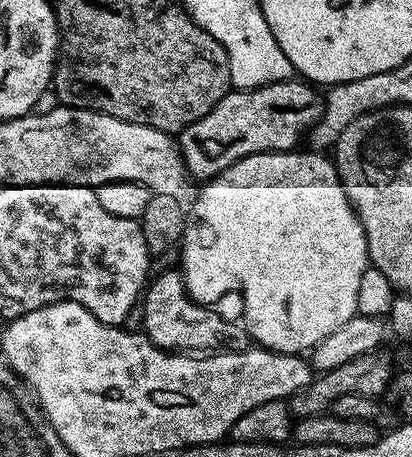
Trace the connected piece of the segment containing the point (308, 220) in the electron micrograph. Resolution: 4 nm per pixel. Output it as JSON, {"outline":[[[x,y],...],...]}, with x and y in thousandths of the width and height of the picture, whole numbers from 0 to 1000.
{"outline":[[[692,330],[687,335],[619,335],[597,348],[573,352],[549,374],[502,398],[505,405],[488,418],[476,435],[476,449],[485,457],[505,457],[505,477],[456,497],[444,516],[437,562],[432,554],[432,580],[442,591],[447,630],[459,650],[478,663],[524,663],[532,650],[551,646],[561,632],[585,632],[592,639],[592,696],[587,709],[602,724],[604,740],[629,761],[658,764],[665,772],[745,775],[791,733],[820,724],[830,707],[840,707],[852,694],[867,691],[864,665],[869,663],[869,626],[879,613],[879,593],[898,586],[893,543],[888,540],[888,505],[879,505],[879,488],[869,470],[854,457],[854,449],[840,435],[840,418],[825,398],[825,385],[813,359],[796,352],[784,333]]]}

